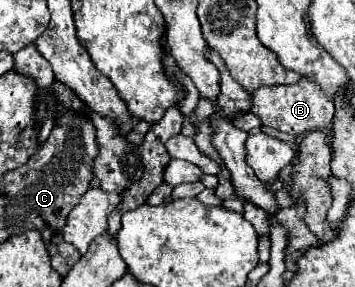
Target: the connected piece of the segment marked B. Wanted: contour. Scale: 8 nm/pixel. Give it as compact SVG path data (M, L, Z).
M301 77L299 83L293 85L275 85L275 87L259 87L251 91L251 113L261 119L261 125L279 129L283 133L309 133L323 131L333 121L333 101L327 93L321 91L319 83L313 77Z

